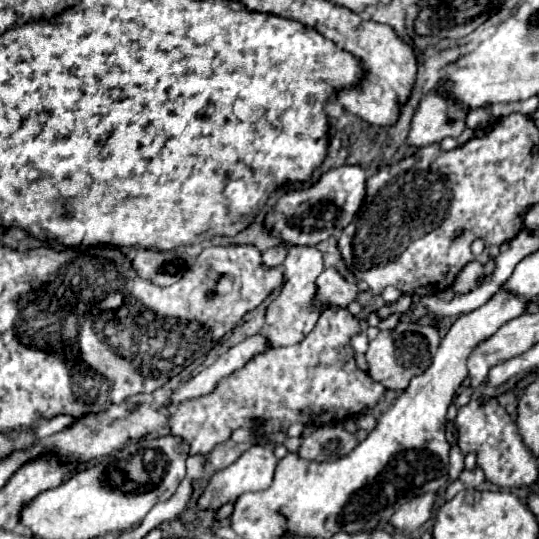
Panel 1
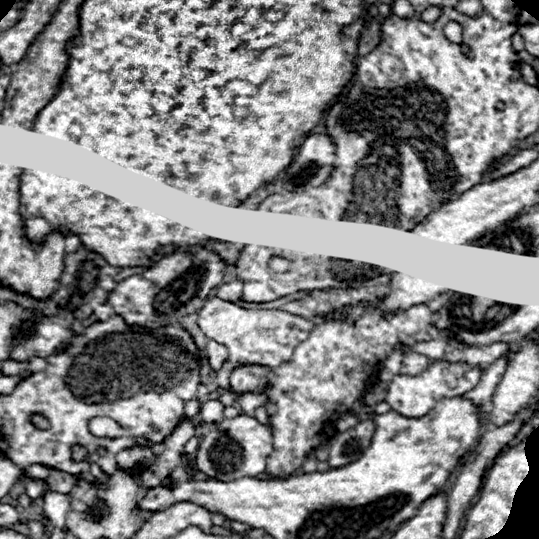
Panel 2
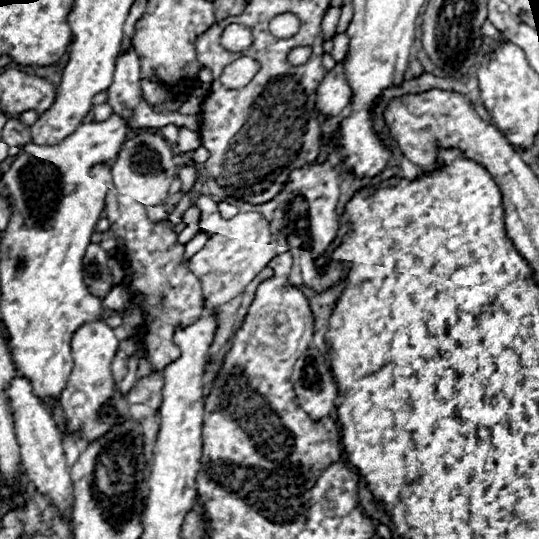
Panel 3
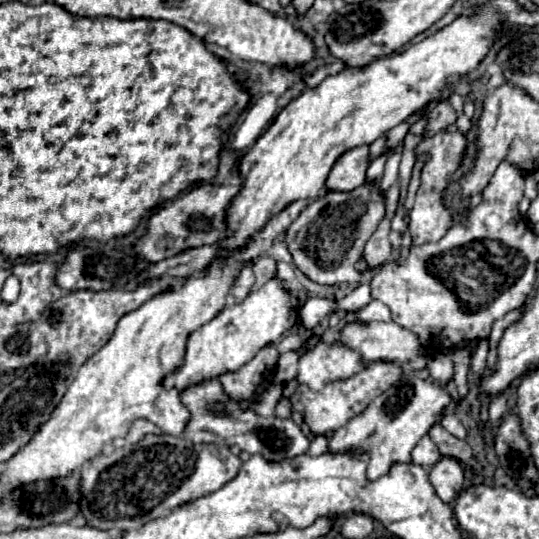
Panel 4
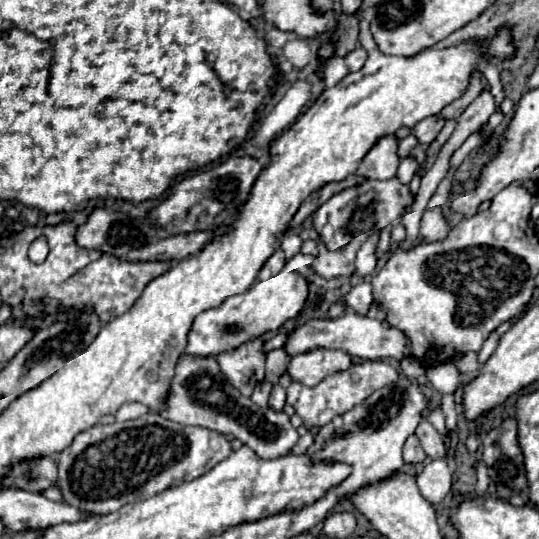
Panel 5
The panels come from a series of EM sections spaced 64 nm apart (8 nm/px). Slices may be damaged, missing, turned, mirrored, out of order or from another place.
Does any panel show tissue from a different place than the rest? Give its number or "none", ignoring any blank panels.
none

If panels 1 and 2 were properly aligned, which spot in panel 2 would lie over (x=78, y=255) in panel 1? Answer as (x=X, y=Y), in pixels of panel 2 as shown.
(x=346, y=91)

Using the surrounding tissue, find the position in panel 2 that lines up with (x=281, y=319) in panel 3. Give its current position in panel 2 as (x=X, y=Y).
(x=276, y=260)

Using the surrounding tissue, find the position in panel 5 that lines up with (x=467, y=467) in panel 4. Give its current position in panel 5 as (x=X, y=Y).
(x=455, y=472)

